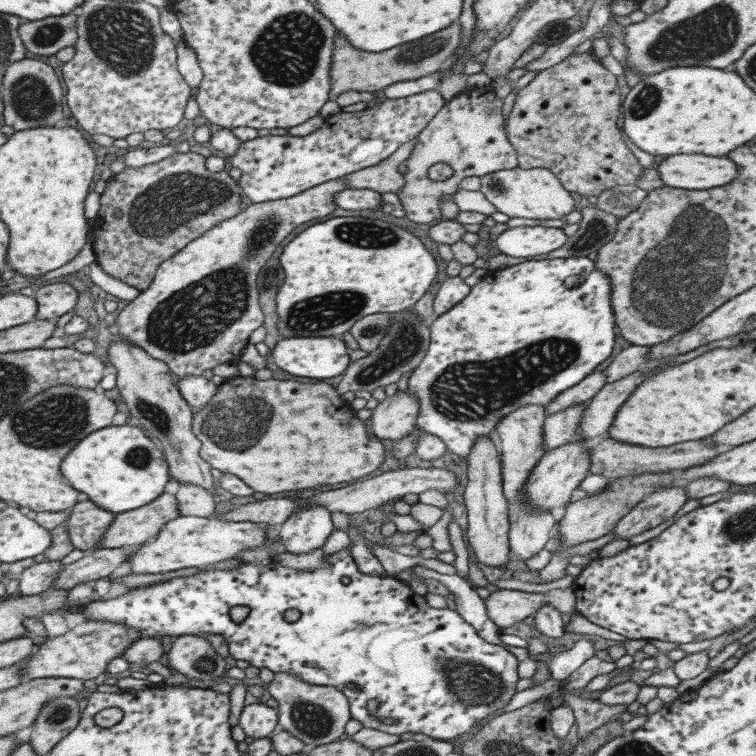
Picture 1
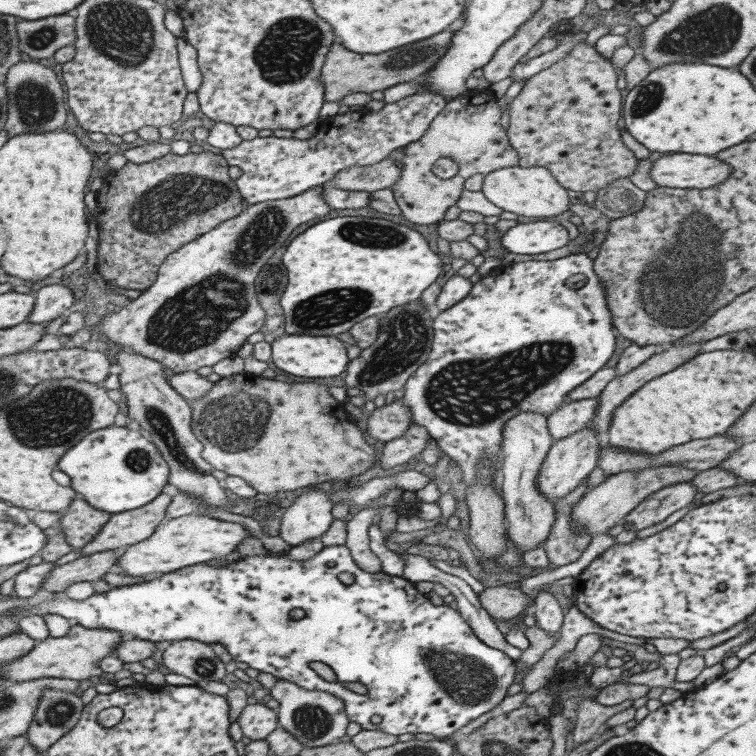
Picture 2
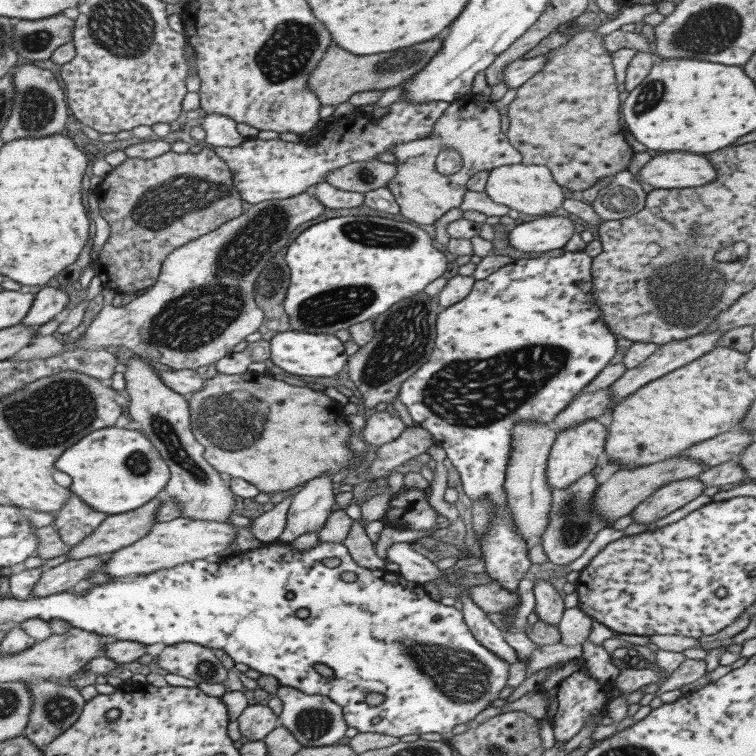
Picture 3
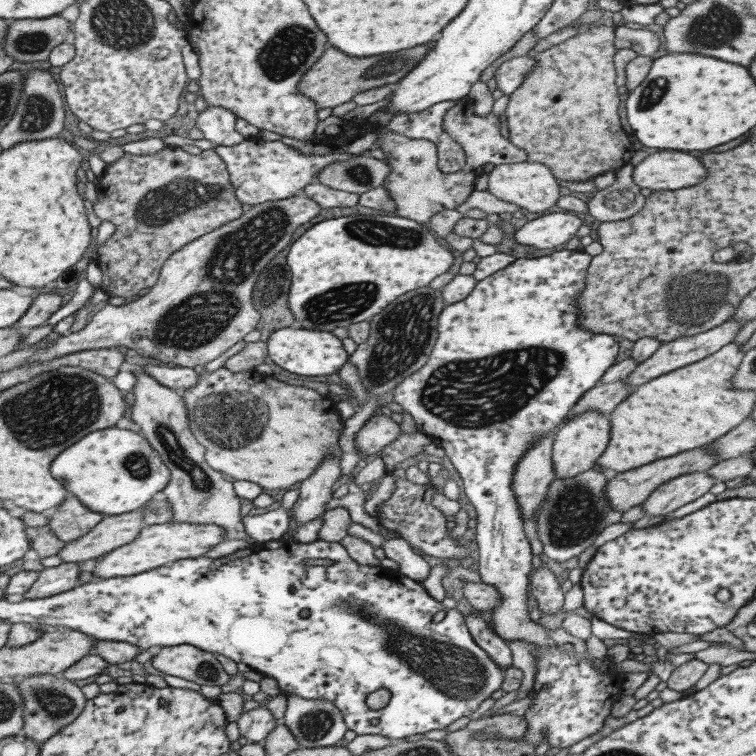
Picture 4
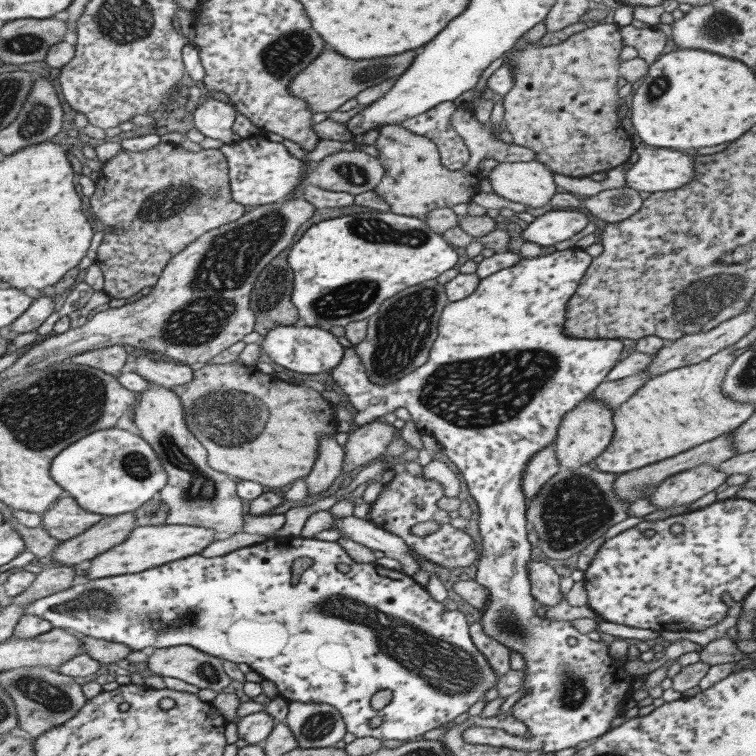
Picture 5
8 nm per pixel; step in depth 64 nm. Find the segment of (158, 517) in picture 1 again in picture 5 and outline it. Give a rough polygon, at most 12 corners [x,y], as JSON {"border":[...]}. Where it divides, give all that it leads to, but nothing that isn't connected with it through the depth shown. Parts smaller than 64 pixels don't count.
{"border":[[135,514],[101,517],[81,534],[60,541],[51,560],[89,560],[129,535]]}

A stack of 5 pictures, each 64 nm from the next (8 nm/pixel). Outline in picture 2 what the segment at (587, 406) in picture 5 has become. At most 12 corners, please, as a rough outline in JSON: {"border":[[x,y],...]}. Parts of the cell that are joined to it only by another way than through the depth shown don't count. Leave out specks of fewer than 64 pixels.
{"border":[[589,426],[556,440],[537,474],[551,502],[594,469],[598,434]]}

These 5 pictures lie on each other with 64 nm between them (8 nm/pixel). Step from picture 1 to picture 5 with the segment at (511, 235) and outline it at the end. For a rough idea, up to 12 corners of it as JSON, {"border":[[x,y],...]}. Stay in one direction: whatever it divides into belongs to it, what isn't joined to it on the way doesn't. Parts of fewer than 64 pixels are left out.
{"border":[[560,208],[535,217],[524,241],[551,246],[581,232],[583,210]]}

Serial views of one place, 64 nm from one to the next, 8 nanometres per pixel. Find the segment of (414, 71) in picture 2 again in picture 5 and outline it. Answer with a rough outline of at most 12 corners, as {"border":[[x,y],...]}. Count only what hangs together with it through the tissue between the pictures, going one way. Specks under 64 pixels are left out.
{"border":[[323,50],[289,81],[311,112],[331,113],[361,90],[396,79],[411,50],[347,60]]}

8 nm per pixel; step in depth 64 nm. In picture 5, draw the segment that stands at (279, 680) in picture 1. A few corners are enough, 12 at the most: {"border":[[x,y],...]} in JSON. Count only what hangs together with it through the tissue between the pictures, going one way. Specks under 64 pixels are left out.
{"border":[[288,702],[283,722],[302,749],[346,732],[329,704]]}

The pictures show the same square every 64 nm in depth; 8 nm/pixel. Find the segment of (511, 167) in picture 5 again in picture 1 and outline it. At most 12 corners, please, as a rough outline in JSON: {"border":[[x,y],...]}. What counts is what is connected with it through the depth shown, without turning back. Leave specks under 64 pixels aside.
{"border":[[546,168],[498,170],[479,192],[509,218],[563,219],[571,194]]}

